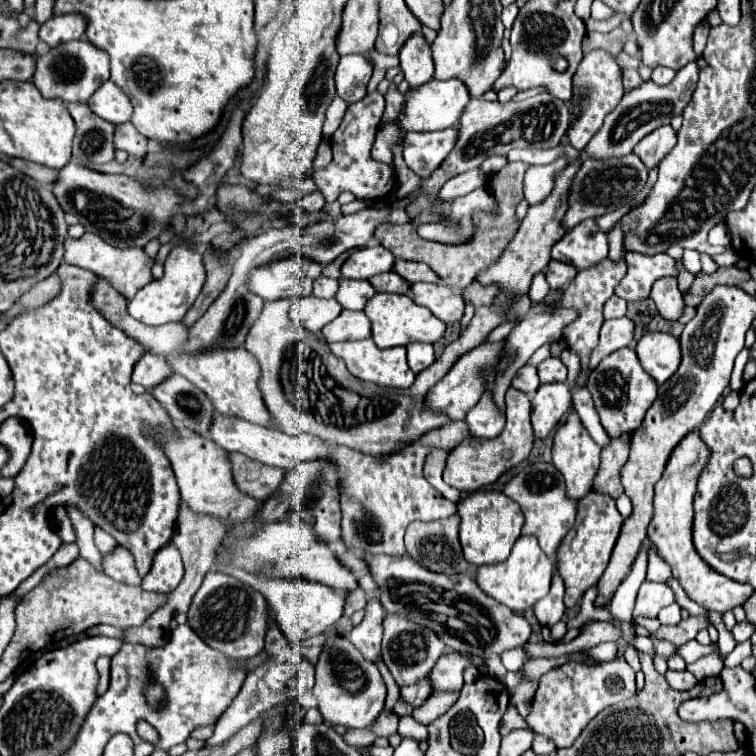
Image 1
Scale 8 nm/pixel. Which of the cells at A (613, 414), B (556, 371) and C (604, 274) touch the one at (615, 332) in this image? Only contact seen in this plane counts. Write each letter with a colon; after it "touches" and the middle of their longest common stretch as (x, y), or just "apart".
A: touches (609, 355)
B: apart
C: touches (594, 347)

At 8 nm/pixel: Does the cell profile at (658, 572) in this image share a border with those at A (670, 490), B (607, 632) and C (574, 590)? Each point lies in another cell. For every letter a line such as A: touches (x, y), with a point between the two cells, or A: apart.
A: touches (665, 560)
B: apart
C: apart

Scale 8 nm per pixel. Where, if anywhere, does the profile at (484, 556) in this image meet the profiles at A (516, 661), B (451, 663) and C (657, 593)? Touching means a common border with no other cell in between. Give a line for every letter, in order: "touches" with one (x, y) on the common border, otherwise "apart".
A: apart
B: apart
C: apart

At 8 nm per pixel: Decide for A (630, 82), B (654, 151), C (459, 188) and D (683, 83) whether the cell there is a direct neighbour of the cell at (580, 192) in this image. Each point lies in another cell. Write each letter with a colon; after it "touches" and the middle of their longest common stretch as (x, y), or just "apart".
A: apart
B: touches (641, 160)
C: apart
D: touches (606, 159)

